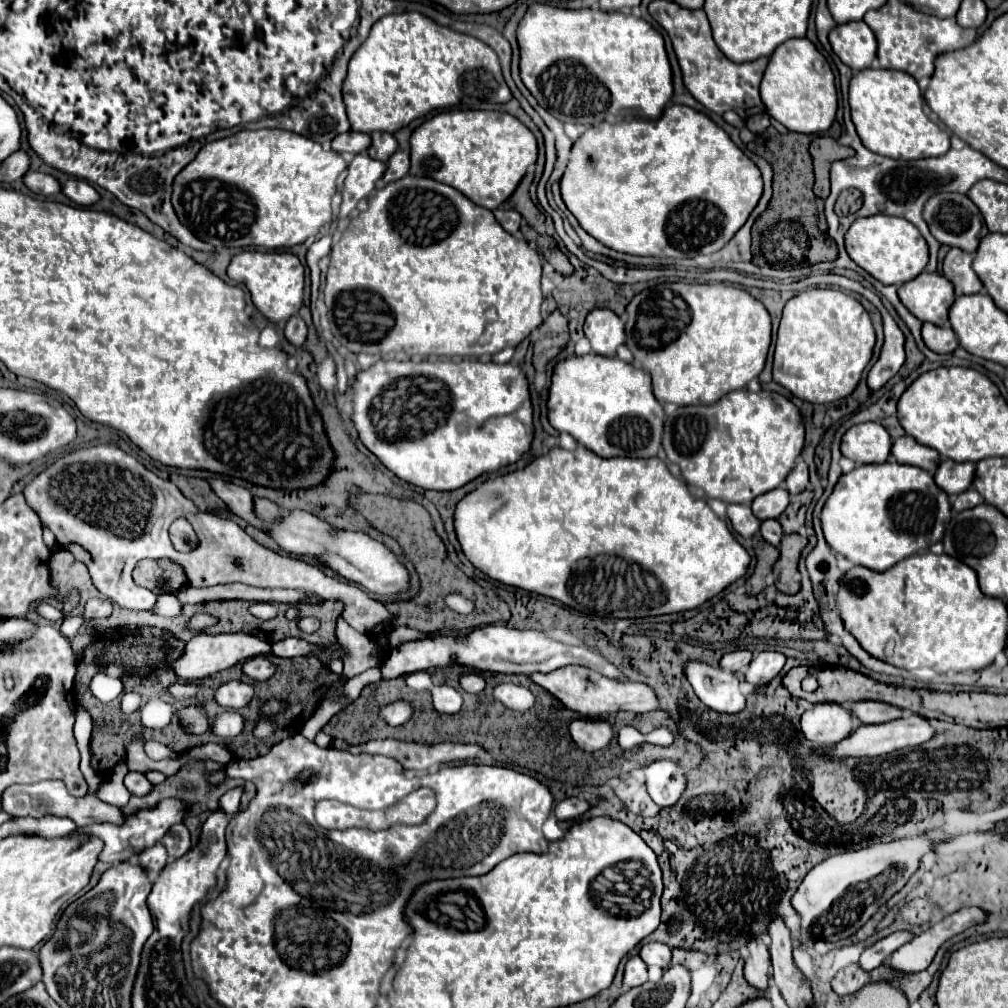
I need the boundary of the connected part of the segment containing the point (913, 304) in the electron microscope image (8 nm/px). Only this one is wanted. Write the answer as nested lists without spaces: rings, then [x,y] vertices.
[[[923,271],[899,287],[899,299],[917,319],[945,327],[949,325],[949,307],[955,301],[955,287],[941,273]]]

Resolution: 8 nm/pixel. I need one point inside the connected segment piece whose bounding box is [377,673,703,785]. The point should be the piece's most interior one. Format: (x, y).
(537, 740)

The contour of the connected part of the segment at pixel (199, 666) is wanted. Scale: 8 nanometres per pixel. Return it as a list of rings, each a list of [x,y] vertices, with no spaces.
[[[197,633],[189,643],[187,649],[183,653],[183,657],[179,657],[173,663],[173,671],[179,675],[181,681],[191,683],[197,679],[203,679],[207,675],[214,675],[233,667],[235,663],[239,663],[241,659],[249,659],[249,657],[257,657],[257,655],[267,655],[271,651],[271,645],[251,633],[217,633],[217,635],[209,635],[209,633]]]

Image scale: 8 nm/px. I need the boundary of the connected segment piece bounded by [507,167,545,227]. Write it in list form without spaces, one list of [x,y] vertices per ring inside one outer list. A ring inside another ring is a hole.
[[[533,167],[525,173],[523,181],[521,181],[519,187],[515,189],[515,193],[509,197],[507,207],[519,211],[519,213],[523,215],[523,219],[525,219],[531,227],[535,227],[535,225],[545,223],[545,215],[543,215],[543,213],[537,209],[537,205],[531,201],[531,195],[529,195],[531,183],[533,183]]]

